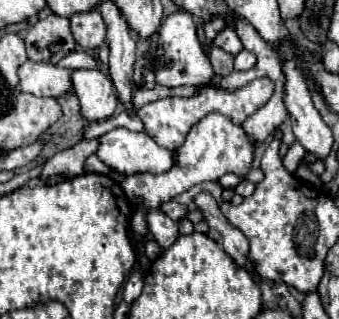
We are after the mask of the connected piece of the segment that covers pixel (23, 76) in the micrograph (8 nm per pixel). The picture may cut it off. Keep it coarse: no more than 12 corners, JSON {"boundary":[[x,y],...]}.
{"boundary":[[27,61],[17,89],[37,97],[73,93],[71,71]]}

